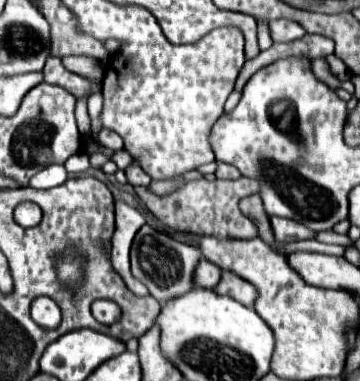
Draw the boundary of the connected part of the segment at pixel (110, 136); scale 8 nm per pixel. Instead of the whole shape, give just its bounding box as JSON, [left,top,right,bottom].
[99,130,123,150]

